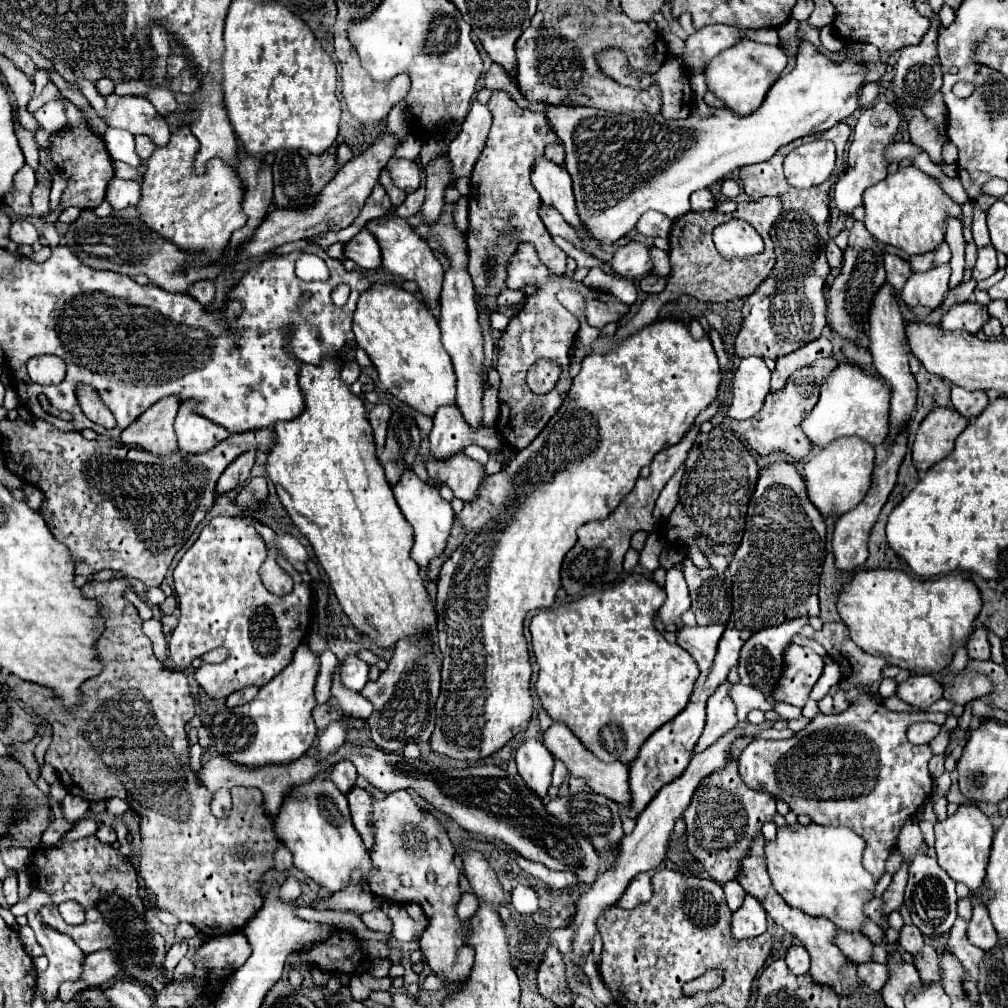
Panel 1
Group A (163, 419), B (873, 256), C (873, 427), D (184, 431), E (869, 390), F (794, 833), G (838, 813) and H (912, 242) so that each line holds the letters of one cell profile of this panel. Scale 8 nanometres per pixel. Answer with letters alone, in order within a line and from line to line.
A
B
C E
D
F
G
H

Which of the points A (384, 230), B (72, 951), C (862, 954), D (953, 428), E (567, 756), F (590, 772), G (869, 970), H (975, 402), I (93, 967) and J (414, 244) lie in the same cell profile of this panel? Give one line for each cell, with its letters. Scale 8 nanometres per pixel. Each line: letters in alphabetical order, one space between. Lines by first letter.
A J
B
C
D
E F
G
H
I

